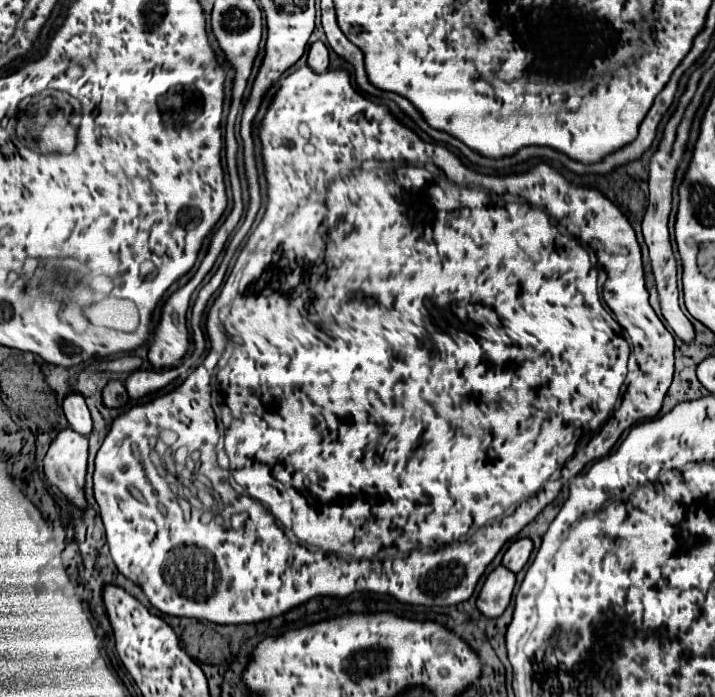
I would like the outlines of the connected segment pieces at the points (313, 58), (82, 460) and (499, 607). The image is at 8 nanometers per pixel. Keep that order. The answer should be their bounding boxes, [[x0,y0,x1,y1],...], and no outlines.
[[308,42,328,74],[44,430,88,510],[476,566,516,618]]

